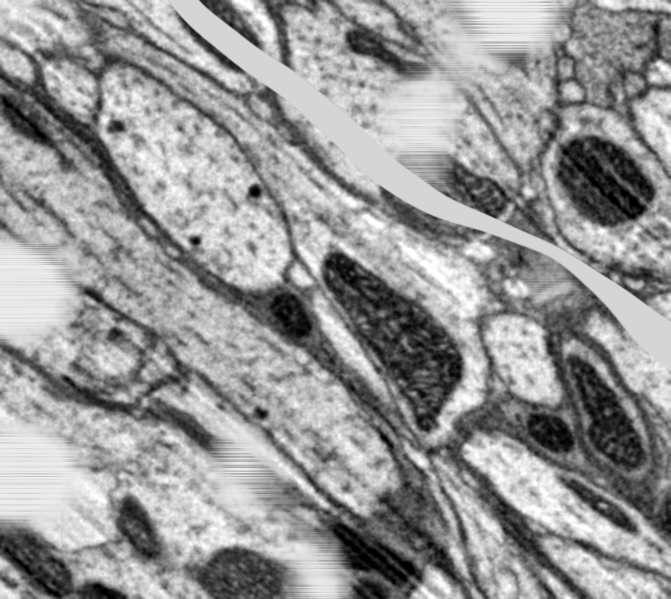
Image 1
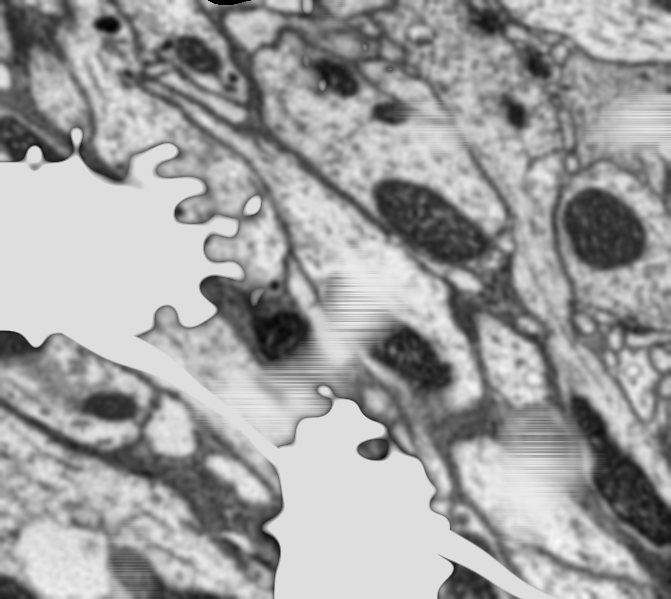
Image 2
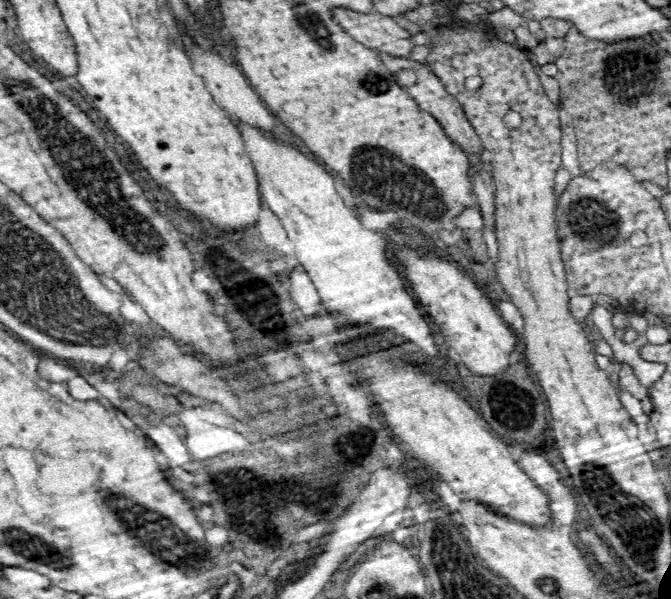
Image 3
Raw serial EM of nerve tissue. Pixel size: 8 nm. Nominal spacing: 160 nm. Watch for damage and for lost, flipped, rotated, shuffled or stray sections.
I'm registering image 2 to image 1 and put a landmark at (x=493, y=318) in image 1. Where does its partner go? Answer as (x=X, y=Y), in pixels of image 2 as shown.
(x=501, y=348)

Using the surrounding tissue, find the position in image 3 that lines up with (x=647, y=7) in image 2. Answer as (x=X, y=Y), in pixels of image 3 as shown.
(x=649, y=1)

